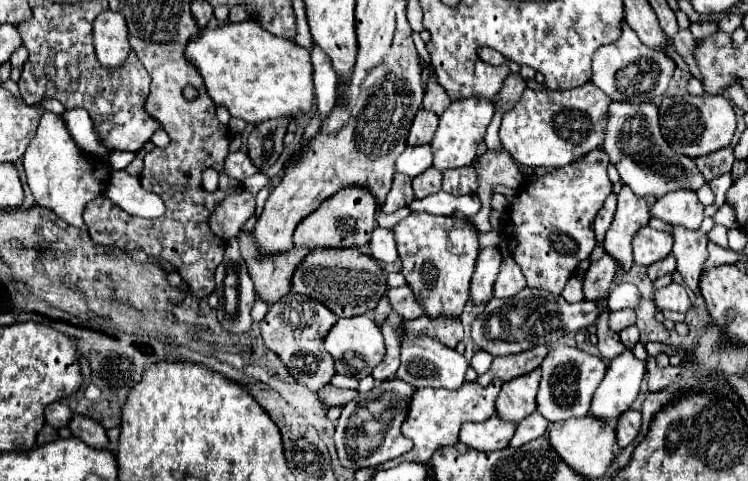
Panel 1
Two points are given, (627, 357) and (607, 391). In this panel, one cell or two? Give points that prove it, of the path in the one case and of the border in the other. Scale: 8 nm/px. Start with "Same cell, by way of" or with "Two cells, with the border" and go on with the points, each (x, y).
Same cell, by way of (613, 380)

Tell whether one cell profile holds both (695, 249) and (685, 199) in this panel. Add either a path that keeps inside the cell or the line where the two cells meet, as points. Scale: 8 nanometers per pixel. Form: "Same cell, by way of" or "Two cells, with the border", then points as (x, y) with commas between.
Two cells, with the border (672, 225), (680, 225), (681, 227), (689, 228), (690, 230), (697, 230), (700, 227), (700, 224), (703, 222), (703, 219), (705, 218)

